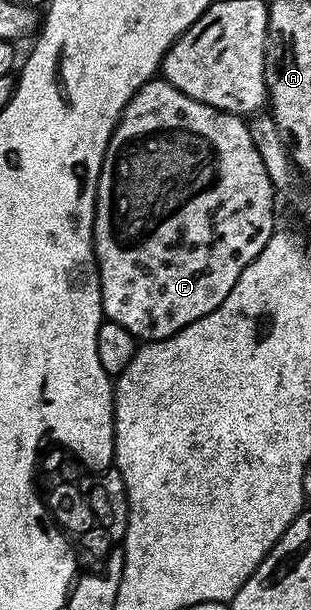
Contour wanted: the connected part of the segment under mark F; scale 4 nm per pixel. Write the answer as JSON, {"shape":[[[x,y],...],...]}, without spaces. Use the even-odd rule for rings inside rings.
{"shape":[[[154,77],[137,90],[135,97],[127,101],[117,128],[109,139],[107,153],[103,157],[103,165],[97,182],[97,208],[93,214],[93,252],[97,254],[97,272],[101,282],[101,309],[104,318],[115,325],[123,325],[127,333],[131,333],[138,341],[166,339],[179,329],[191,325],[199,317],[211,313],[235,289],[235,281],[239,281],[239,273],[259,257],[263,245],[273,236],[273,191],[275,184],[267,177],[267,169],[263,165],[263,157],[259,157],[259,149],[251,142],[248,122],[242,116],[232,115],[226,111],[215,109],[206,103],[187,97],[175,85],[171,85],[164,77]]]}

